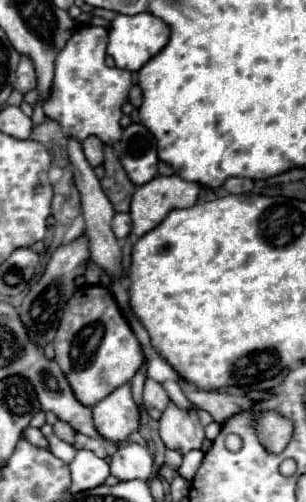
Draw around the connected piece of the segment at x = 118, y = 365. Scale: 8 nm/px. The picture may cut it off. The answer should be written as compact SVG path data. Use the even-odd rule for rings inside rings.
M102 285L86 287L88 289L78 289L66 305L54 349L56 363L66 375L76 399L86 407L94 407L136 375L142 365L142 347L128 321L122 317L110 289L102 289Z

